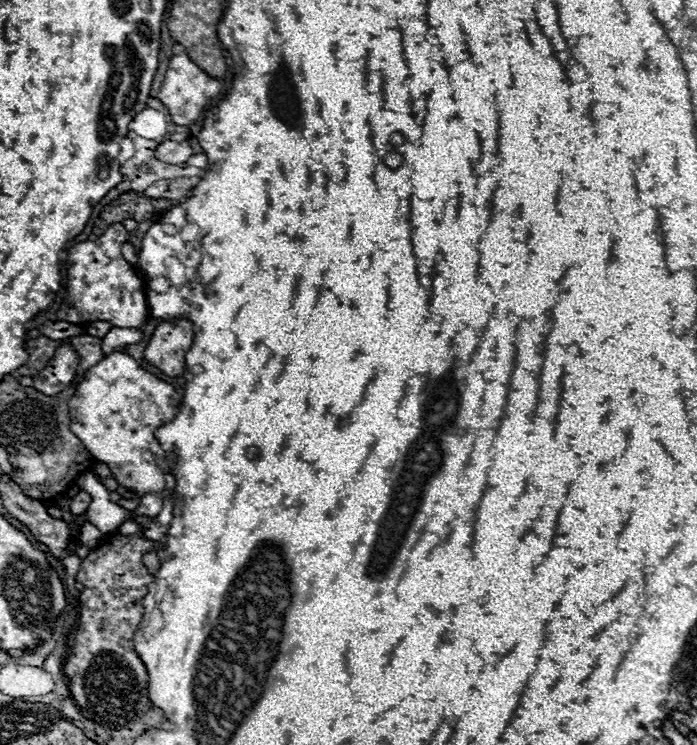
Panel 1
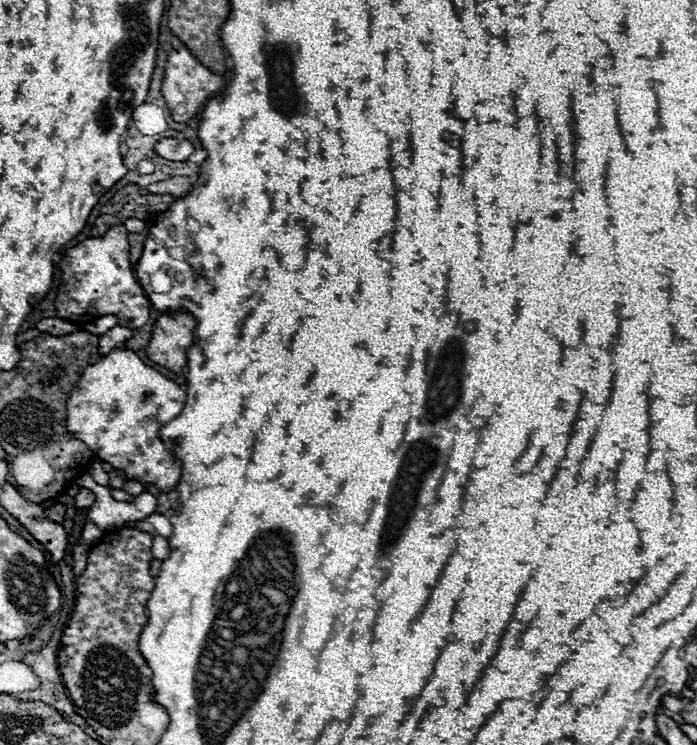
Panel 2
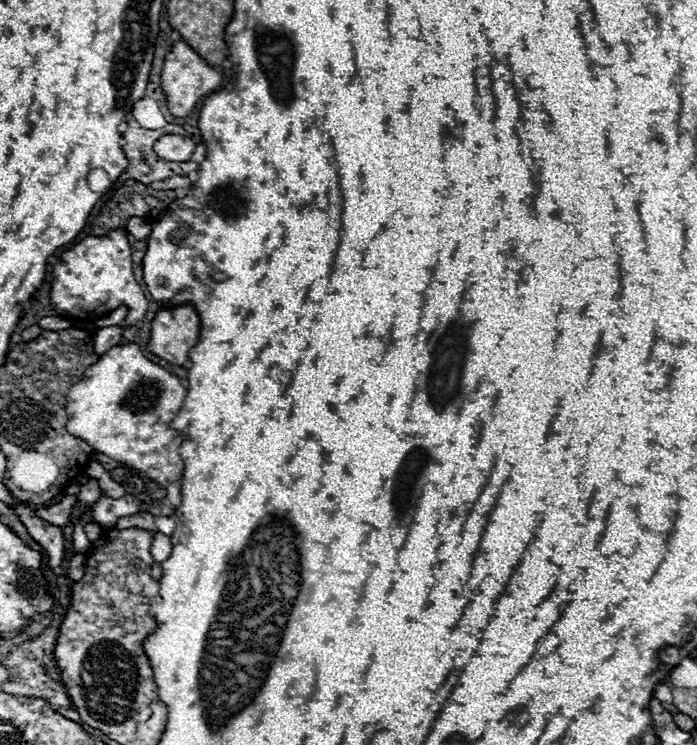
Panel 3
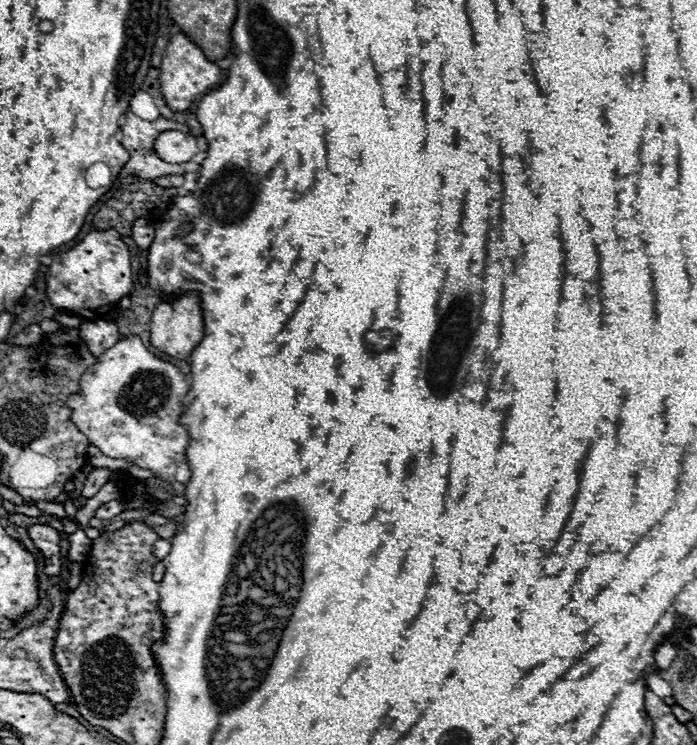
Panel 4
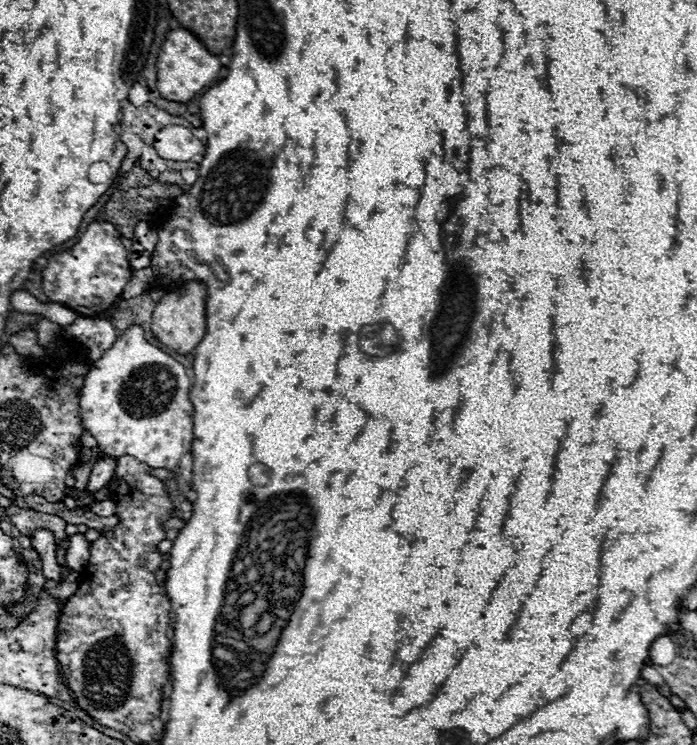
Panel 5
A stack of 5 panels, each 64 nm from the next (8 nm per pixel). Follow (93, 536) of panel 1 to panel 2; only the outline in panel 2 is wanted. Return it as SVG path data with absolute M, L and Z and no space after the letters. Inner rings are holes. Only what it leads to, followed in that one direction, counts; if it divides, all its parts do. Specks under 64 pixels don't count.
M92 522L82 528L82 540L84 540L86 544L92 544L92 542L100 540L100 536L102 536L102 530L100 530L96 524L92 524Z

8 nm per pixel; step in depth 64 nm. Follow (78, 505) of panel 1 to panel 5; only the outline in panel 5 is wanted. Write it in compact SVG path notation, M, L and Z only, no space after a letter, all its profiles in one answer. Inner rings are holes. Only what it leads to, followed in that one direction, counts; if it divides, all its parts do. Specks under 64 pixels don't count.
M104 454L102 460L98 460L94 466L92 466L92 474L88 478L88 488L90 492L96 492L100 488L104 488L108 484L108 480L112 480L112 472L116 470L116 458L114 456L108 456Z

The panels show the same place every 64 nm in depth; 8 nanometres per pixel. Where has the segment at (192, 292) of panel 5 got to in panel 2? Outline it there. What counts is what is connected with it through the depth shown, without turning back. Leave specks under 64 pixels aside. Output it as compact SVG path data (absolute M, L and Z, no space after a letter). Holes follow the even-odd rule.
M188 312L160 314L154 322L146 356L156 364L180 372L186 366L186 350L194 342L196 318Z

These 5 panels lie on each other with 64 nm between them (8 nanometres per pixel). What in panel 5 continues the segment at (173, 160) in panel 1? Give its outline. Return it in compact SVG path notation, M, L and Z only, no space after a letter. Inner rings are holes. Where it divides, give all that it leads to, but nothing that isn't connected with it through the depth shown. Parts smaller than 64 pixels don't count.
M172 124L156 134L156 152L160 152L166 160L188 162L196 154L204 152L204 144L192 134L190 128Z

